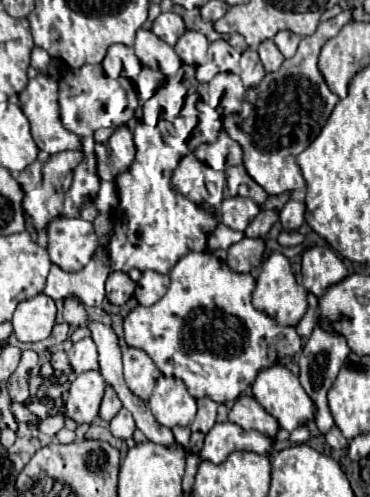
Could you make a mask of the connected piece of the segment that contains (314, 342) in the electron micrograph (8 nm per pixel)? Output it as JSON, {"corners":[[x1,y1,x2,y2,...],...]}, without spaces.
{"corners":[[314,327,308,343,304,345,302,349,302,355,300,355,300,383,304,387,304,391,310,395,310,399,314,401,316,405,316,415,314,415,314,421,318,425,318,431,320,433,328,433,334,425,334,417,332,417,332,411,328,407,328,391,334,383,334,379,338,377,338,371,342,367,342,363,346,361,350,349,346,345,346,339,342,339,340,335,330,335,326,331,322,331,320,327]]}

